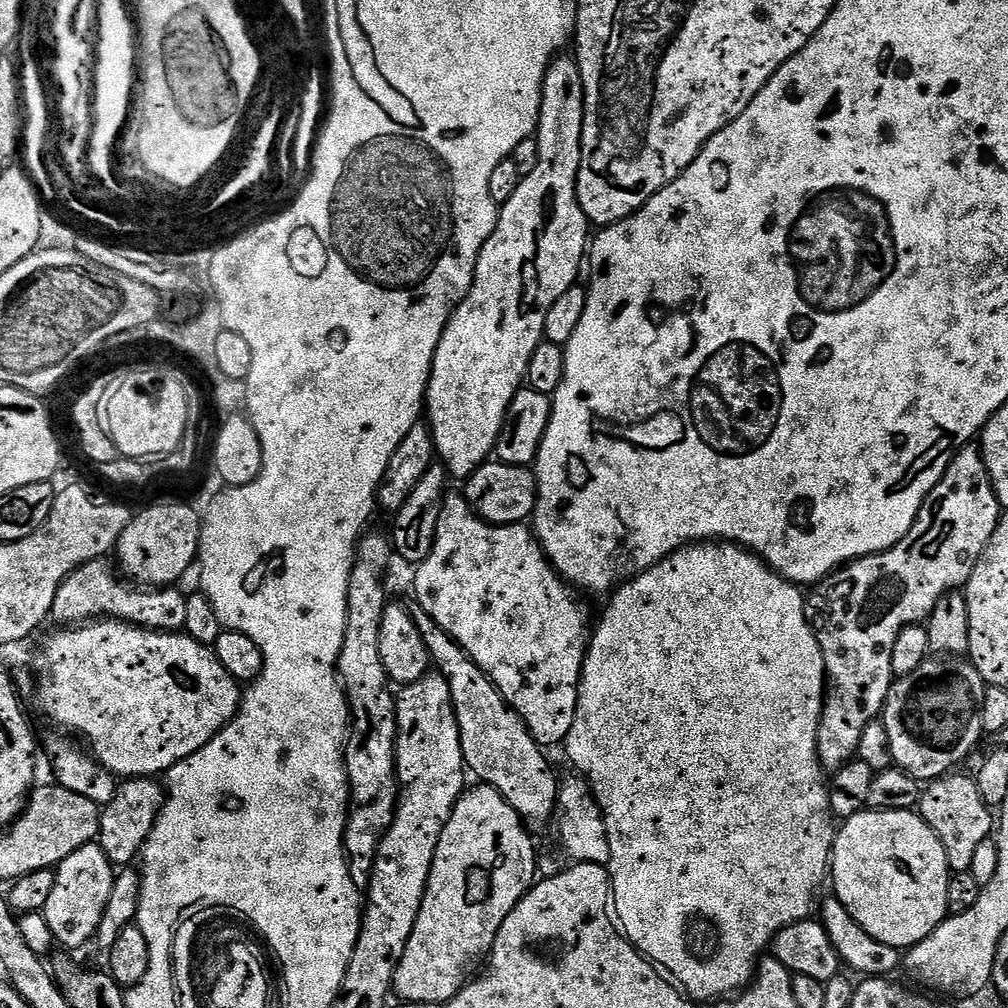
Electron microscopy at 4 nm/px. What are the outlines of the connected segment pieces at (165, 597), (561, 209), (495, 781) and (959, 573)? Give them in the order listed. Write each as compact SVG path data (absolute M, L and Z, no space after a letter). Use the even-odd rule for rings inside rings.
M104 558L86 562L79 568L75 568L64 579L62 586L58 586L58 594L54 594L51 615L53 621L57 620L60 623L57 625L68 626L73 622L91 622L97 618L111 618L127 620L129 624L139 624L141 628L166 632L183 629L186 622L188 596L185 593L180 593L179 587L145 588L133 586L121 579L117 569L113 565L112 569L107 564L108 562Z
M561 54L552 61L552 65L546 70L546 78L542 82L542 102L540 103L540 122L536 125L534 139L538 146L538 166L530 170L528 176L521 179L518 190L514 190L512 197L503 204L499 209L496 218L496 229L494 234L482 246L478 254L478 266L474 274L472 289L468 291L465 300L452 311L452 317L448 319L446 330L438 342L438 350L434 354L432 363L432 376L428 380L428 394L426 397L426 423L432 429L432 441L436 447L436 454L439 463L443 464L449 477L467 478L472 473L486 463L486 461L495 453L498 434L502 430L502 422L506 418L506 410L514 398L514 394L520 391L525 383L530 358L534 350L544 340L544 323L546 314L566 290L570 290L577 283L580 276L580 267L585 267L586 253L590 248L590 222L584 217L582 206L578 202L576 193L576 183L578 182L578 170L580 169L580 159L582 158L582 126L584 125L584 87L582 86L582 74L578 70L575 59L571 55Z
M418 606L411 609L414 626L426 642L431 667L448 679L450 698L458 718L464 767L477 776L481 785L496 788L529 829L544 828L553 823L560 780L544 757L545 749L533 738L524 719L502 698L490 678L473 662L466 650Z
M966 447L956 453L938 486L930 490L924 505L918 510L914 526L910 526L902 542L885 552L852 561L829 574L807 593L806 611L824 659L826 691L818 726L818 754L821 764L829 773L835 774L843 764L856 756L858 742L862 742L866 726L870 726L870 722L877 720L884 711L894 683L892 659L898 634L902 634L902 630L911 624L923 625L934 606L938 606L940 598L967 585L974 566L978 566L978 558L982 558L994 530L1000 525L1001 515L1000 503L984 465L984 455L979 447Z

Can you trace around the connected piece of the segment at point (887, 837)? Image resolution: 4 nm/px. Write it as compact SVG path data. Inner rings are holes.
M865 810L854 814L849 820L843 821L839 825L836 833L836 841L832 843L832 859L830 861L830 888L834 891L835 899L842 902L844 909L850 914L850 918L854 918L854 922L858 922L858 926L862 926L862 930L866 930L866 934L870 934L878 942L882 942L891 948L907 950L915 946L918 942L922 942L929 934L940 924L944 923L948 916L948 907L946 906L946 886L948 885L948 863L946 862L946 850L942 850L942 842L938 842L938 834L934 834L934 830L930 830L930 826L926 826L926 822L920 817L919 811L916 810Z

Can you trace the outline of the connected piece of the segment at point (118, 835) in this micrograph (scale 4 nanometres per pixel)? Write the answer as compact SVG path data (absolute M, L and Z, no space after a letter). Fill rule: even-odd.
M152 778L125 779L117 787L114 798L102 808L98 843L112 865L131 865L143 848L166 799L165 789L156 783Z

